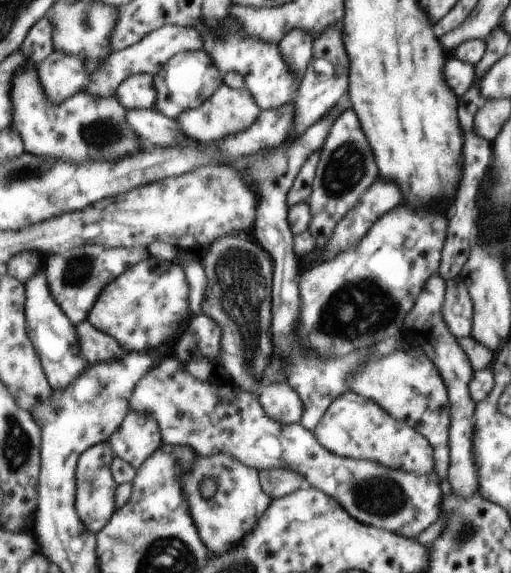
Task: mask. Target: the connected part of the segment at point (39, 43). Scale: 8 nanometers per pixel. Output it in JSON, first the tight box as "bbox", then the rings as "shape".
{"bbox":[22,16,53,65],"shape":[[[48,16],[37,23],[28,33],[22,53],[36,65],[44,62],[53,53],[53,23]]]}

